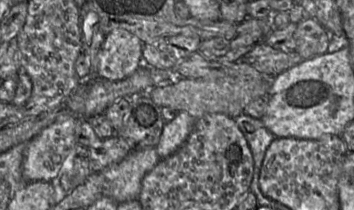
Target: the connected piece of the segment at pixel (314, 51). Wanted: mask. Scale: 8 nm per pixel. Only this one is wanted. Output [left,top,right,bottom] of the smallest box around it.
[295,18,330,60]

